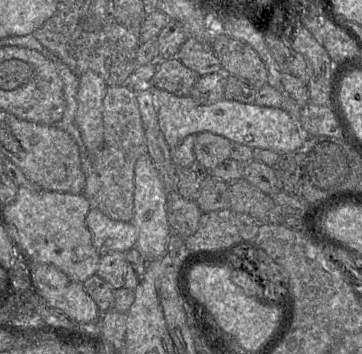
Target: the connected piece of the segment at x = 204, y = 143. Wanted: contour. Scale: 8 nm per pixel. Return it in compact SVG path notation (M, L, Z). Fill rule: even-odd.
M202 132L195 136L195 161L207 170L213 170L220 163L230 158L231 141L227 138L211 133Z

